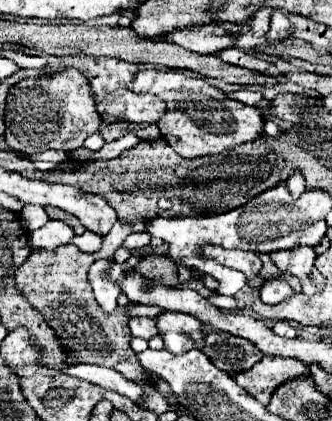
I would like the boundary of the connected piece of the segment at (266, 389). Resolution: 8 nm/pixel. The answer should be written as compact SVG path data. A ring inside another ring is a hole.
M264 356L256 366L250 370L244 370L240 374L234 374L234 382L248 390L252 398L256 398L260 404L268 404L270 394L286 380L294 376L308 374L308 366L304 366L300 360L290 358L276 358L276 356Z

